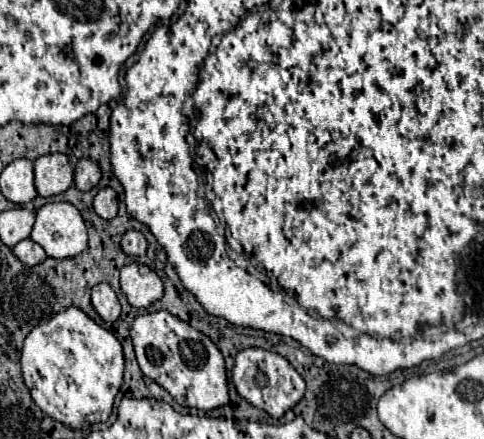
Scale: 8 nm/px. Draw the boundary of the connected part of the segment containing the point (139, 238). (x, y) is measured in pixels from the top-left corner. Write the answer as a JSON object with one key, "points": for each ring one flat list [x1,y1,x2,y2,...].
{"points":[[131,229,131,231,127,231,127,233,123,235,121,247,123,247,123,251,125,251,127,255,139,257,139,255,145,255,145,251,147,251,147,239,145,239,145,235,143,235,141,231]]}

